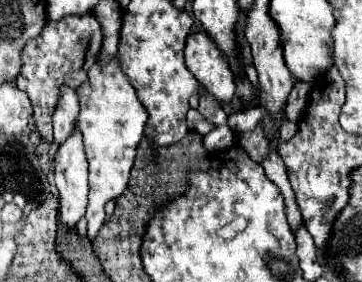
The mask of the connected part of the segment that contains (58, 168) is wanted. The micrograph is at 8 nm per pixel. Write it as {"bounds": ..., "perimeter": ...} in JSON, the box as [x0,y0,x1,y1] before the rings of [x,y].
{"bounds":[55,125,87,227],"perimeter":[[[75,125],[55,155],[55,185],[59,189],[59,217],[65,227],[75,227],[87,207],[87,157],[83,133]]]}

